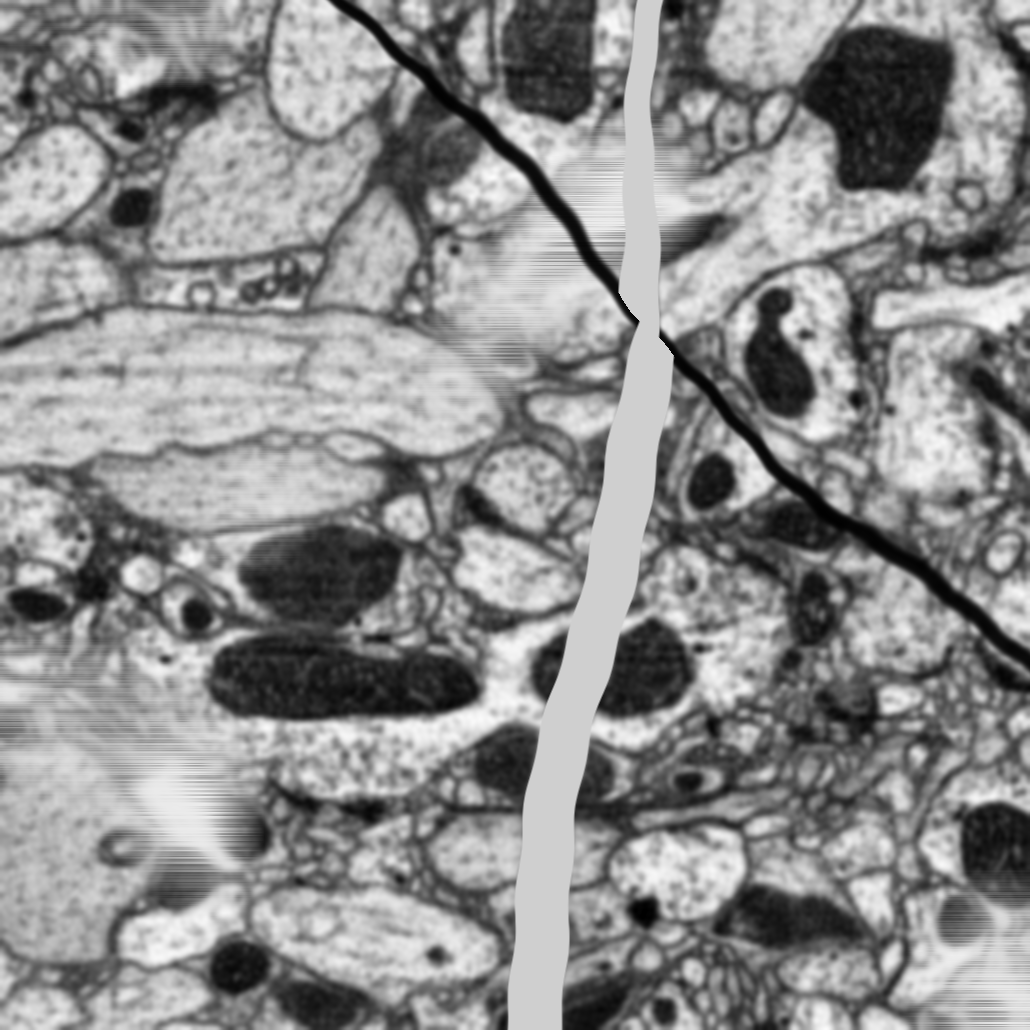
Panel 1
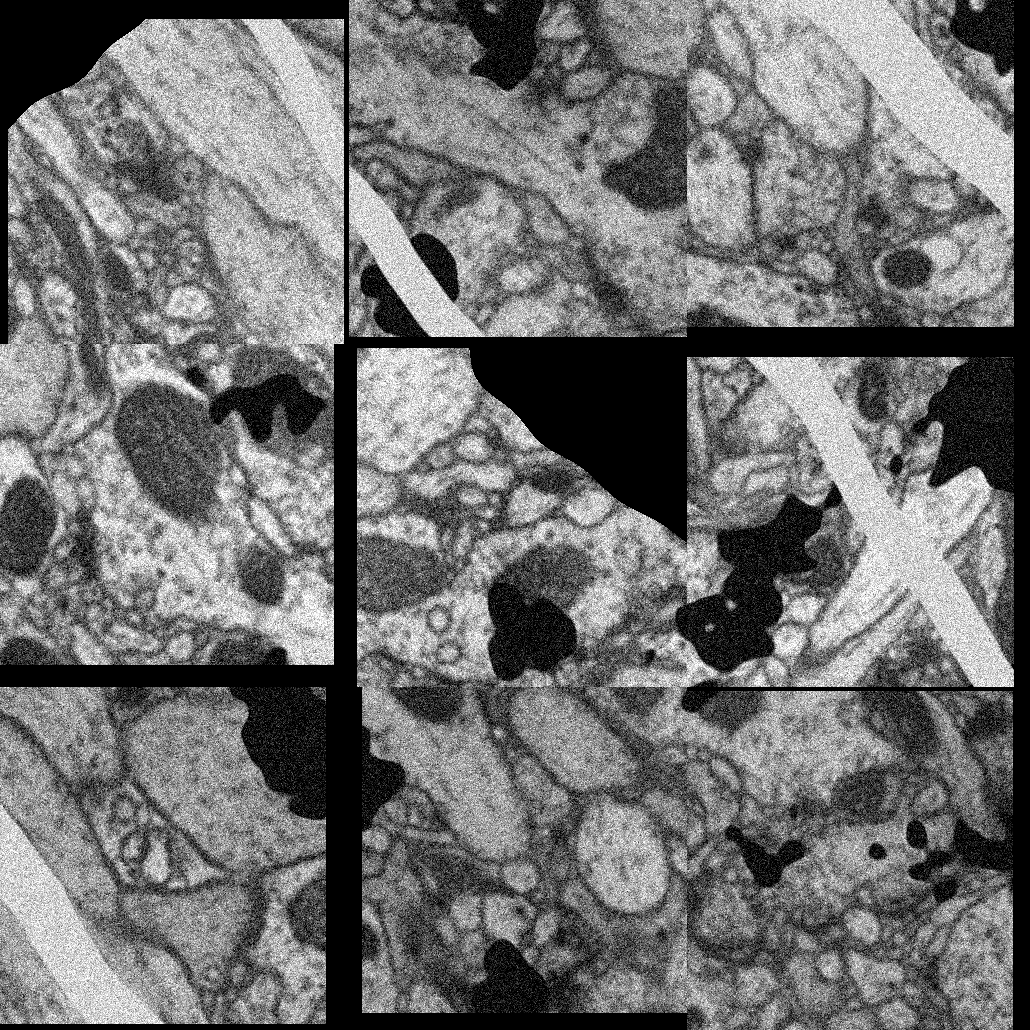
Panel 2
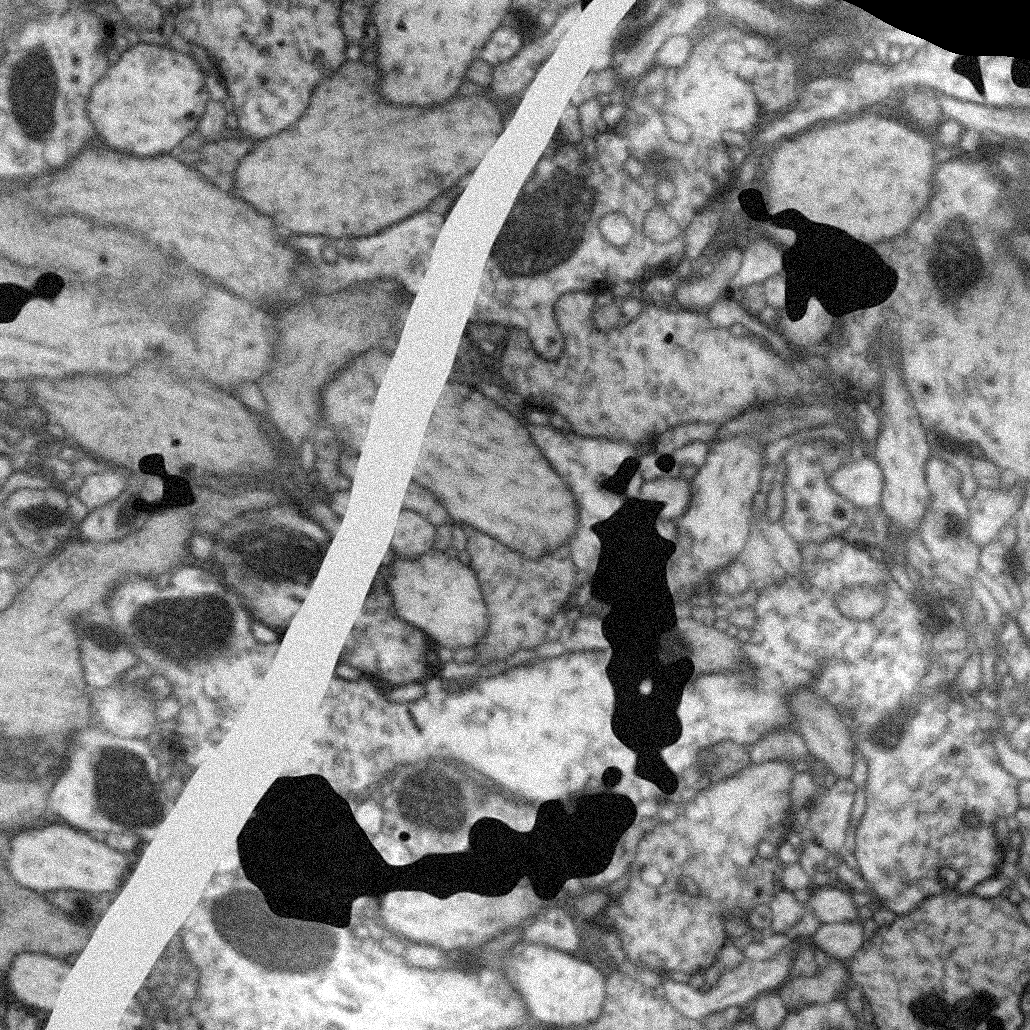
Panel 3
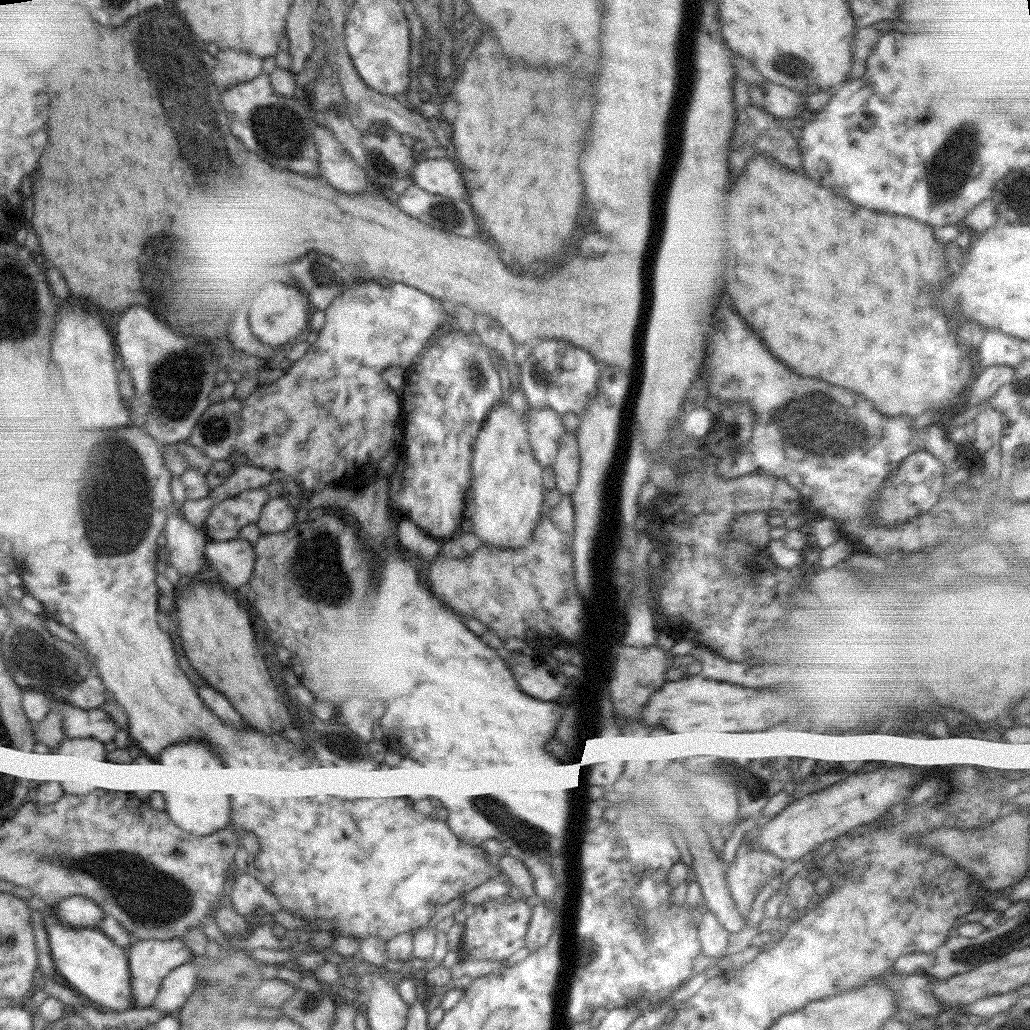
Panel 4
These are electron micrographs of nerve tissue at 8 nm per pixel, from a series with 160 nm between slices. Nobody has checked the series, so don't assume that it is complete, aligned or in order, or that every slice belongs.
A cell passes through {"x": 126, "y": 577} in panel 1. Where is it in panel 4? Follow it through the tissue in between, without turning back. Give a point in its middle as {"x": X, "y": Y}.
{"x": 437, "y": 177}

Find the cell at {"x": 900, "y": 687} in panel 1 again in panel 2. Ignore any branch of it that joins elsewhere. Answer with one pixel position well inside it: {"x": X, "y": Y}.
{"x": 862, "y": 924}

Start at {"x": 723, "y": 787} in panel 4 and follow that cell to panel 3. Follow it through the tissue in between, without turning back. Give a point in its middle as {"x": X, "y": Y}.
{"x": 859, "y": 482}

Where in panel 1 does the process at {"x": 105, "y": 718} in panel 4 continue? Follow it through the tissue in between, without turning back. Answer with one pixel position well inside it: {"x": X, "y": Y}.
{"x": 677, "y": 1028}

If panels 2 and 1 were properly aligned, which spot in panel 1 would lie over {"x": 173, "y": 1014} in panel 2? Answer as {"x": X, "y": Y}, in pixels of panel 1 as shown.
{"x": 407, "y": 360}

